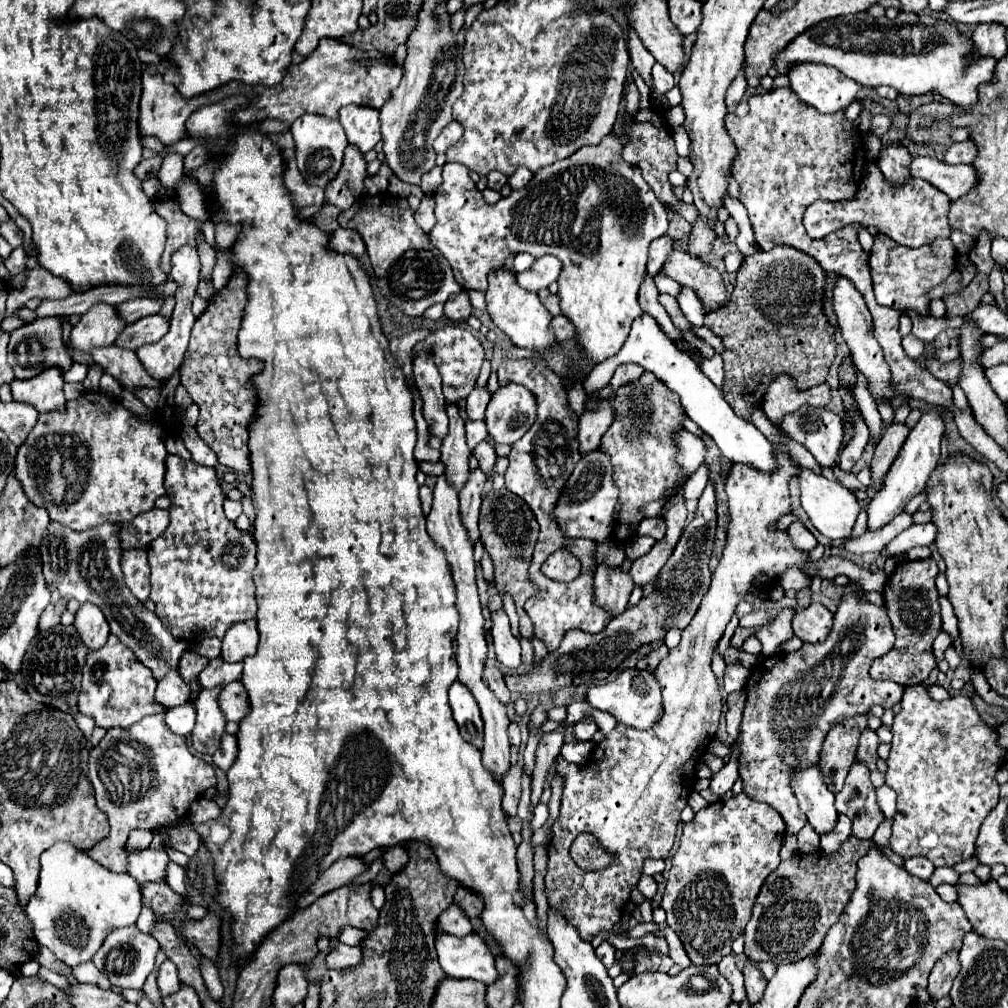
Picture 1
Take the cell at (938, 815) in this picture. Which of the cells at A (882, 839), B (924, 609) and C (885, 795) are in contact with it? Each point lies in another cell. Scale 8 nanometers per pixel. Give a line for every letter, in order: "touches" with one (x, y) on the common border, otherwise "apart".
A: touches (891, 832)
B: touches (914, 684)
C: touches (895, 799)

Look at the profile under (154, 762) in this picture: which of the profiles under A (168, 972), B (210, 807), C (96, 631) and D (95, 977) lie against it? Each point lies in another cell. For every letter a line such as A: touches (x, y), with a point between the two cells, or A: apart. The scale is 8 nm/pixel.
A: apart
B: touches (190, 805)
C: apart
D: apart

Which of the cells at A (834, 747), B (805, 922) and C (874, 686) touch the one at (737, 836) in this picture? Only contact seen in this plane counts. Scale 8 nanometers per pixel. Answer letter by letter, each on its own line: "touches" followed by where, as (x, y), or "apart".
A: apart
B: touches (756, 897)
C: touches (771, 806)

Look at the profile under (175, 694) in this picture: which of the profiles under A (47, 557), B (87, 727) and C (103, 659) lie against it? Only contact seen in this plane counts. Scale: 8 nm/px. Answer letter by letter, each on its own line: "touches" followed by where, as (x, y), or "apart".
A: touches (168, 672)
B: apart
C: touches (156, 700)

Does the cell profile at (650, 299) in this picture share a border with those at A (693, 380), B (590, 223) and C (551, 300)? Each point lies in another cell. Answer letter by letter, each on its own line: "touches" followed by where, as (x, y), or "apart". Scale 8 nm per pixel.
A: touches (659, 325)
B: touches (637, 295)
C: apart

